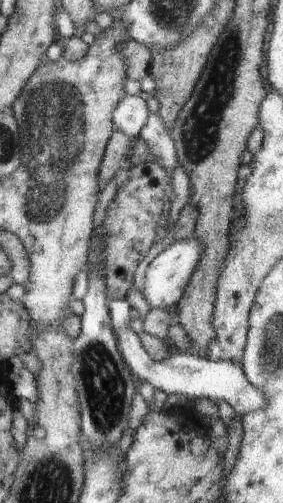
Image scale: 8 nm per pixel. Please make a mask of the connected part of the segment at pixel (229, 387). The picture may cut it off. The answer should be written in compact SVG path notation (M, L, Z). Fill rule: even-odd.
M126 299L107 301L110 312L111 328L118 334L118 346L125 363L133 372L139 383L149 382L155 390L162 390L175 395L193 398L209 398L212 401L224 400L234 408L236 414L246 415L250 412L260 410L264 406L264 394L252 386L241 364L230 359L220 359L212 361L208 357L200 357L194 351L191 352L173 352L163 361L154 362L140 342L138 334L130 330L130 310L131 306Z

